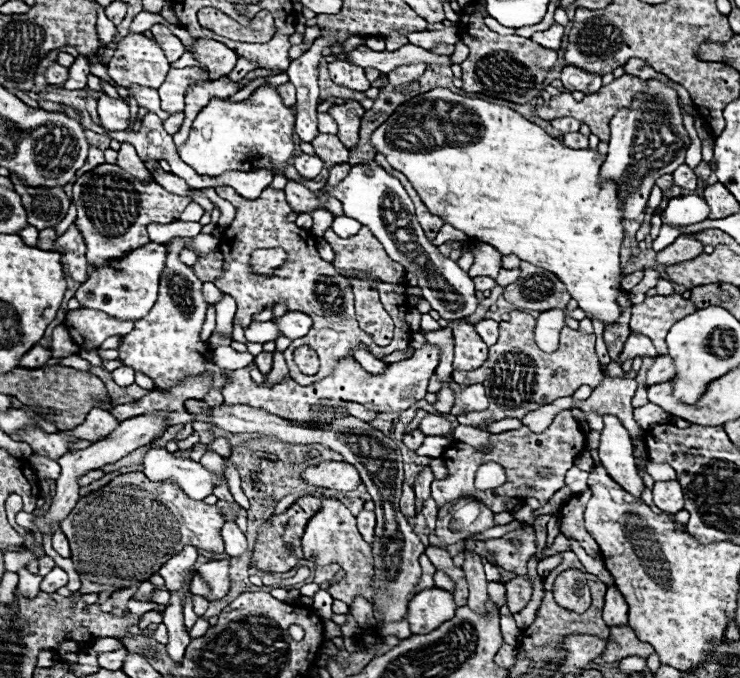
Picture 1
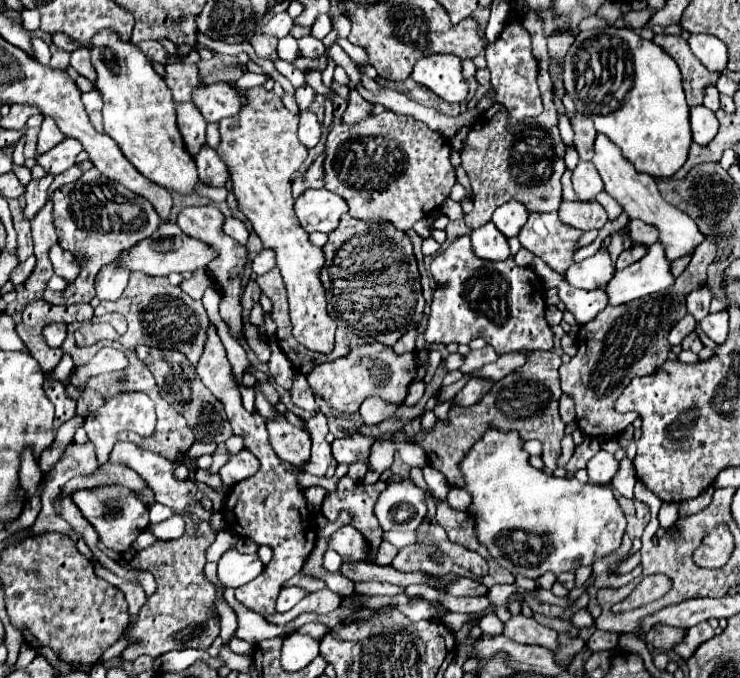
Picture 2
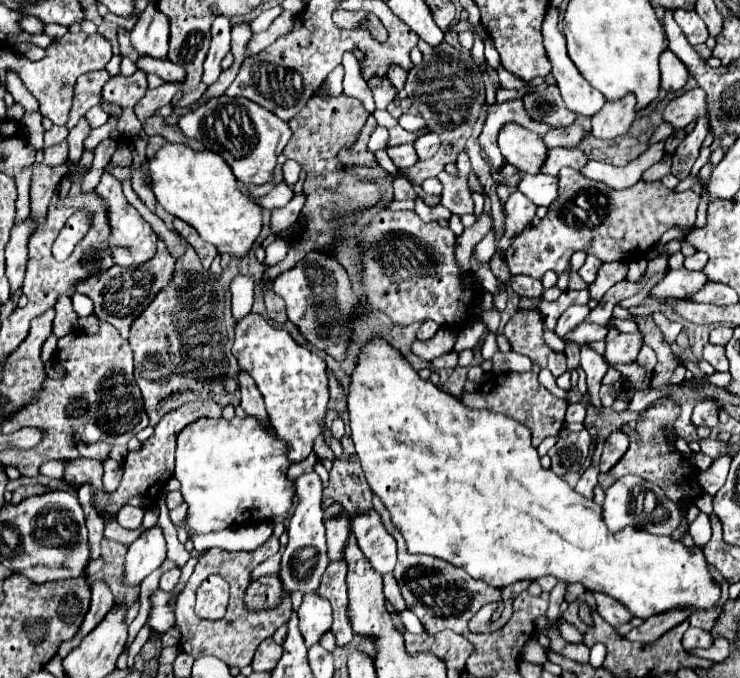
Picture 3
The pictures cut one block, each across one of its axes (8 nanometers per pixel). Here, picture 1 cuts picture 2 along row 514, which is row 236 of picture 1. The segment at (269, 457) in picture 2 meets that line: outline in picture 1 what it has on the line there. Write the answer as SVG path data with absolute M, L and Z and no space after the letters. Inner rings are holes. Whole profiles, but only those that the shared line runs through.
M218 186L216 194L222 196L224 200L228 200L230 204L234 204L236 218L224 230L224 236L220 240L220 250L224 254L224 266L222 266L224 272L218 276L218 280L214 280L214 284L218 288L222 288L222 292L230 294L236 300L236 304L238 304L236 318L240 320L242 328L246 328L252 322L252 318L256 314L260 314L268 304L278 304L278 302L286 302L288 310L294 308L294 310L300 310L300 312L306 312L308 316L312 316L314 324L312 324L310 332L304 338L294 340L283 352L287 365L290 366L290 376L298 384L314 384L314 382L326 378L336 368L338 360L354 354L354 348L358 344L364 344L372 352L372 356L376 356L378 360L394 350L406 350L410 346L412 330L406 324L408 302L406 302L406 280L404 278L398 282L398 286L390 286L386 282L378 284L380 301L392 316L396 328L394 328L394 338L388 346L384 346L384 348L376 346L370 340L370 336L366 336L358 328L356 314L354 314L352 286L350 286L348 278L340 276L330 262L320 258L320 254L316 250L316 240L312 238L312 234L308 230L298 228L294 222L284 220L290 214L290 208L284 200L282 190L266 188L256 200L242 198L230 186ZM258 248L284 248L288 252L286 264L282 268L278 268L276 274L264 282L254 282L252 278L246 278L250 254ZM324 286L326 286L326 290L324 290ZM302 344L310 344L320 356L320 370L314 376L304 376L294 362L294 350L296 346L302 346Z

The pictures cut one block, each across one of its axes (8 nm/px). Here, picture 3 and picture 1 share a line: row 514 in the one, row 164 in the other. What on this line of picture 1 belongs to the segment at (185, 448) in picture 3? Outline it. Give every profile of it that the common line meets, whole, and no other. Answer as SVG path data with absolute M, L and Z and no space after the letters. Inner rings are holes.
M258 88L250 102L212 100L192 124L188 140L176 148L178 156L198 174L220 176L230 170L254 172L260 168L282 170L294 156L294 114L282 104L276 88Z

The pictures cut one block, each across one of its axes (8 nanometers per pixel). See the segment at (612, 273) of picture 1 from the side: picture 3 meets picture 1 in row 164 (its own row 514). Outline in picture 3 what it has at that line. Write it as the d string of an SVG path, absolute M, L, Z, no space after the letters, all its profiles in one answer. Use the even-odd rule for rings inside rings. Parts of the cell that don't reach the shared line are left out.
M374 338L362 348L360 362L352 374L352 384L350 384L350 394L348 394L348 414L350 414L350 426L352 426L352 440L356 446L356 454L362 462L362 470L366 474L366 480L376 496L382 498L386 504L394 526L402 532L408 550L412 554L430 554L436 558L442 558L454 566L464 568L472 578L484 580L486 584L494 588L504 588L508 584L520 582L520 580L536 580L542 576L554 576L564 582L580 582L586 590L592 592L602 592L618 602L622 602L630 612L638 618L650 618L654 614L662 614L670 608L694 608L694 610L706 610L714 608L714 604L720 598L720 586L712 582L710 572L706 568L706 558L702 554L702 548L686 548L682 542L672 540L670 536L654 536L644 530L636 530L632 526L626 526L618 532L610 532L608 526L602 520L600 506L594 500L588 500L580 496L566 480L556 476L552 470L544 470L540 466L540 456L536 448L532 446L532 434L530 428L524 426L522 422L516 422L504 414L488 412L488 410L472 410L464 406L458 398L442 392L438 386L430 384L428 380L422 380L414 368L400 356L398 350L394 350L388 342Z

